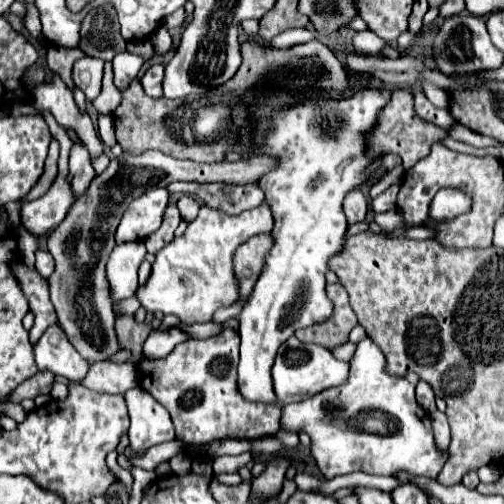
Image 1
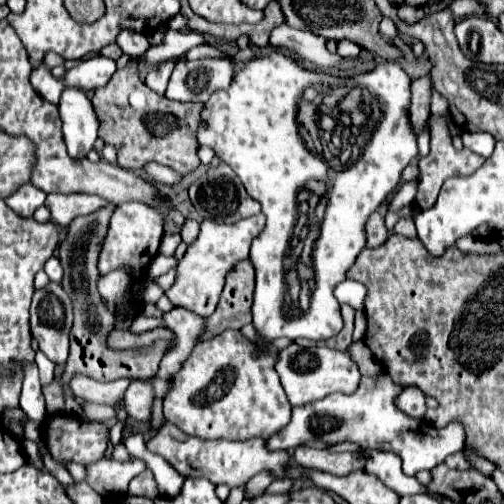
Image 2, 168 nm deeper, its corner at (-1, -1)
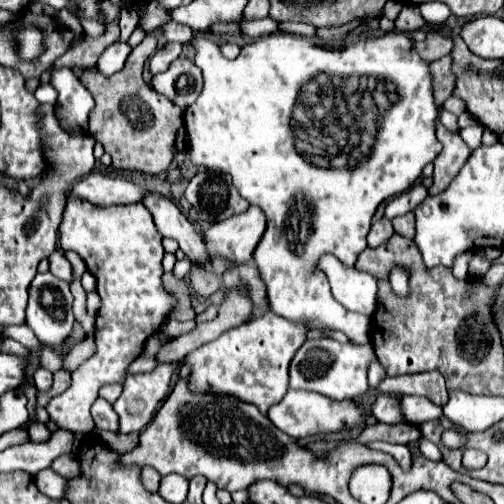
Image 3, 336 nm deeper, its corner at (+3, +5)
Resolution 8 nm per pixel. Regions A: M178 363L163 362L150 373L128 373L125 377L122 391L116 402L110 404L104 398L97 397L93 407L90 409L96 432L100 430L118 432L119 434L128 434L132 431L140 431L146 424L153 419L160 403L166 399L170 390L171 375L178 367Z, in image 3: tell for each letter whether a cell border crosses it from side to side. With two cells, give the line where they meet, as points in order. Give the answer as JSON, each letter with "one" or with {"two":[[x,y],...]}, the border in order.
{"A":{"two":[[112,404],[117,417],[118,431]]}}

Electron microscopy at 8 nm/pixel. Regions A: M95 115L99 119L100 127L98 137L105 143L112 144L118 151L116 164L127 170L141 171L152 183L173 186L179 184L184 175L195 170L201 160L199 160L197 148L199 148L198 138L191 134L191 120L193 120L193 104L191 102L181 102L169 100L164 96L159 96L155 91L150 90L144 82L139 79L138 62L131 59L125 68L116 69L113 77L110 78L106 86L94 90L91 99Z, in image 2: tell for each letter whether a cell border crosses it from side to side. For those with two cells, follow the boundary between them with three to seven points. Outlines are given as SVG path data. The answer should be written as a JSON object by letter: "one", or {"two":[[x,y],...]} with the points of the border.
{"A":{"two":[[141,170],[141,167],[147,161],[154,160],[168,165],[183,175]]}}

